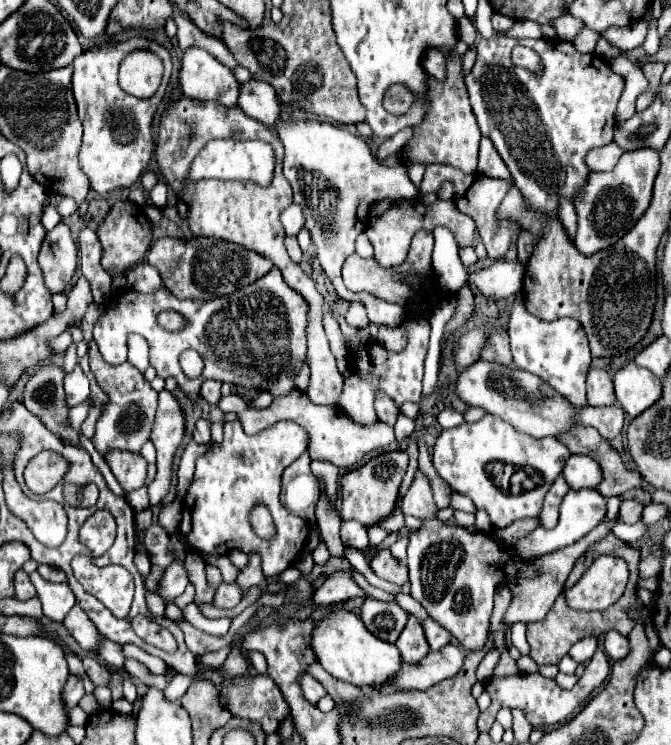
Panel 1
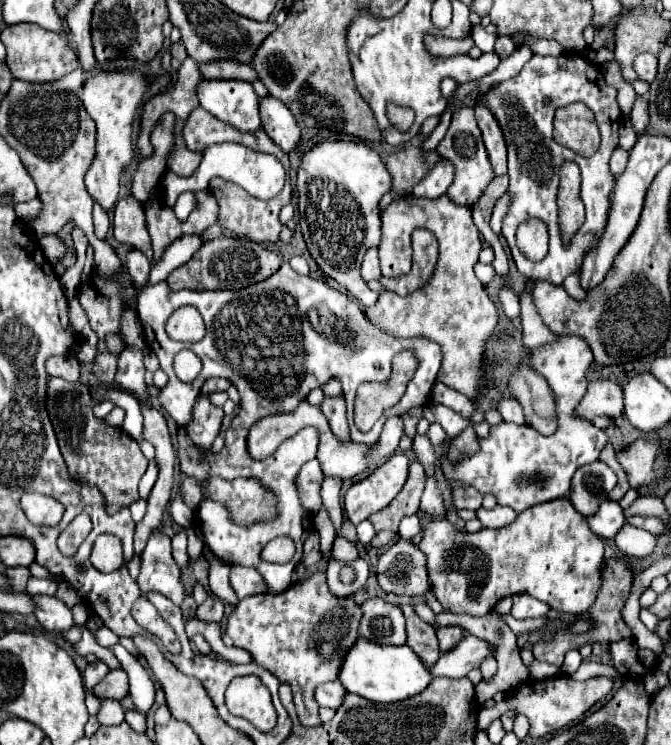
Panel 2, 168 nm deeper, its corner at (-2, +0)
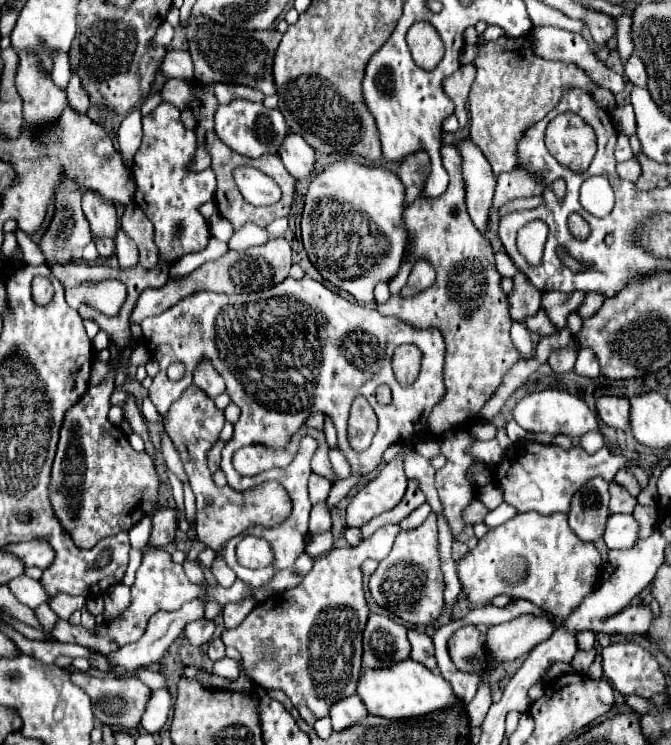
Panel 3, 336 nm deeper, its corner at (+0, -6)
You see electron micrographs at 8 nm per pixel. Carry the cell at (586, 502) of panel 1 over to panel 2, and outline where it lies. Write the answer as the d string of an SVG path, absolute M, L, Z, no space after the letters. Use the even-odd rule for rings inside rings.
M607 500L605 504L599 506L595 516L587 518L587 522L589 522L589 528L597 536L601 536L601 538L615 538L615 534L625 524L625 514L623 514L623 508L617 502Z

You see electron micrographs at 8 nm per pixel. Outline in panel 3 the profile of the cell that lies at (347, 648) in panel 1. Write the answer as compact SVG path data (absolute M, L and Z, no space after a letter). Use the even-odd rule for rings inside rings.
M411 658L391 664L389 668L363 668L357 684L357 696L361 698L369 714L383 718L415 718L429 714L431 710L449 708L457 702L457 696L441 674L433 674Z

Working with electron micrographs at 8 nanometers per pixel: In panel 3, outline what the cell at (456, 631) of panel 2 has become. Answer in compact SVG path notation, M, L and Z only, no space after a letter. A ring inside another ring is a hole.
M463 626L459 628L447 642L449 656L453 664L463 672L475 672L475 674L487 674L491 664L487 662L485 650L483 650L483 636L475 626Z

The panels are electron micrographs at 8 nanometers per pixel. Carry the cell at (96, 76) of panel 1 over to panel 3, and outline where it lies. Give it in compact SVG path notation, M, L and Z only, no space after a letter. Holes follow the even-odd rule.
M87 190L81 200L83 200L83 212L91 224L91 232L95 236L113 238L119 224L115 204L95 190Z

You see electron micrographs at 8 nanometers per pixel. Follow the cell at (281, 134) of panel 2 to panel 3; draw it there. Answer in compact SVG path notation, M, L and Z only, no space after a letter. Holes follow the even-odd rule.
M289 132L279 148L279 156L285 164L285 168L295 176L295 178L305 178L311 168L313 168L313 160L315 160L315 150L299 136Z

